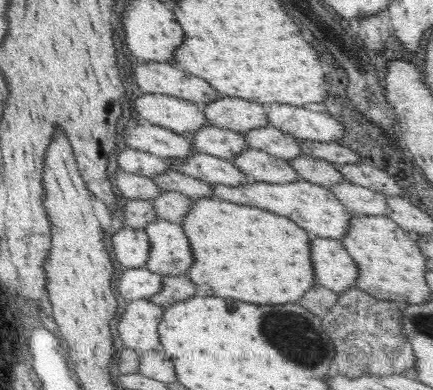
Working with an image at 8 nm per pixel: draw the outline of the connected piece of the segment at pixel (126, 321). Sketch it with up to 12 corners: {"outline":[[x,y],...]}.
{"outline":[[128,301],[117,320],[124,346],[159,349],[163,305]]}

